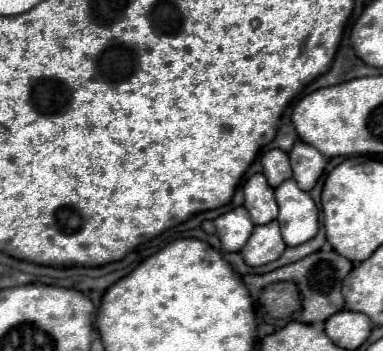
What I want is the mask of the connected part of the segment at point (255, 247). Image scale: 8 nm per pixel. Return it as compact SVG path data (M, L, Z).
M271 221L267 225L257 225L255 233L247 241L247 245L241 249L241 255L247 265L259 267L265 263L271 263L281 257L285 251L285 241L279 231L279 223Z

